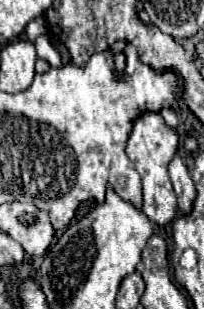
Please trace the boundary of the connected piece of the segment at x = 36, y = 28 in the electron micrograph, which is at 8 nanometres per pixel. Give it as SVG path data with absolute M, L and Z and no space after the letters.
M38 17L32 20L26 27L25 33L32 43L35 42L37 36L46 32L46 20L44 17Z

